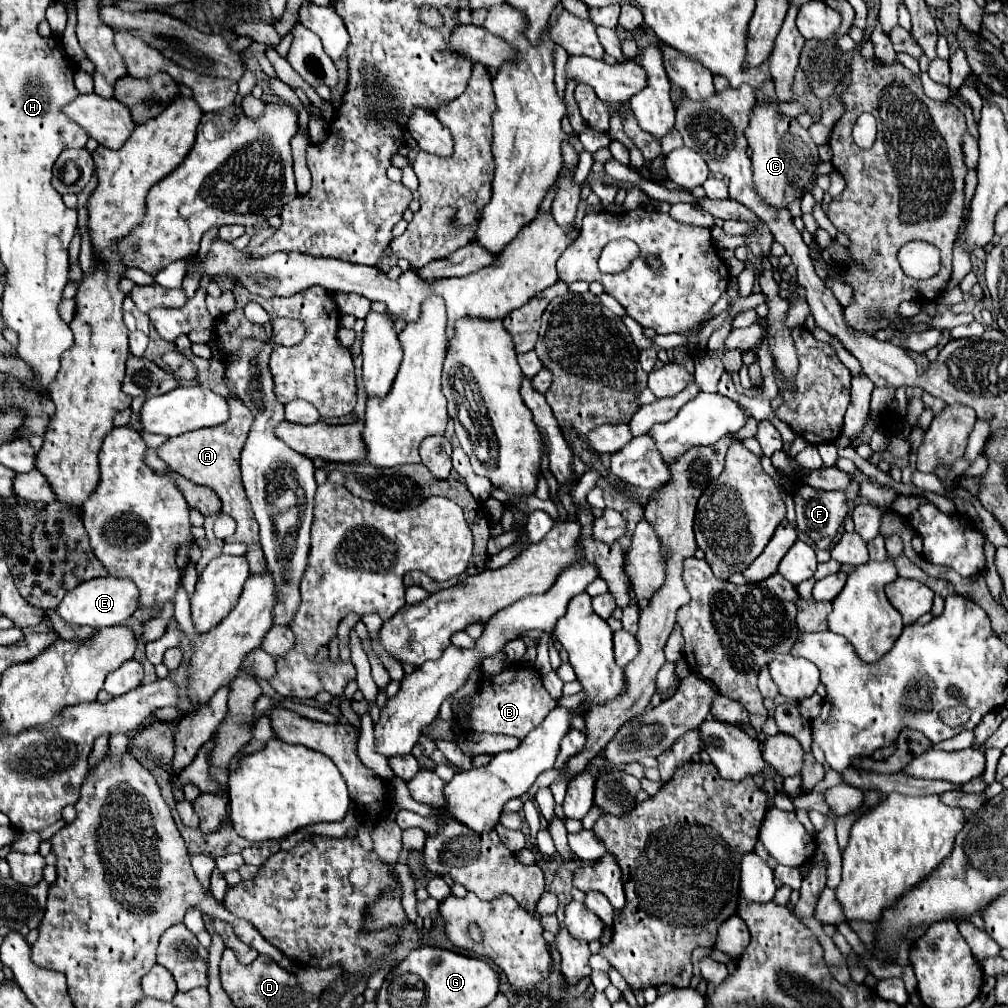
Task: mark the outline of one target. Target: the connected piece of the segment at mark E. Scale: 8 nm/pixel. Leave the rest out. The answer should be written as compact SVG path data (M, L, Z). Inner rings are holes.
M97 577L89 579L75 587L75 591L67 593L59 607L55 609L67 623L91 625L91 627L111 627L129 619L139 609L139 589L131 579L123 577Z

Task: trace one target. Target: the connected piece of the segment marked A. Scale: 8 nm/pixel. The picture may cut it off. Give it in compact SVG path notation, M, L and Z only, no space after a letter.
M239 399L229 401L229 411L231 417L227 423L219 425L219 427L211 427L211 429L199 429L199 431L191 431L187 435L177 435L167 439L159 449L157 455L179 475L183 475L185 479L197 483L197 485L205 485L211 487L219 499L223 501L223 509L227 515L231 515L237 521L237 531L233 537L227 538L226 542L245 543L249 549L245 553L247 561L249 561L249 573L263 573L265 569L265 557L261 551L261 543L259 543L259 527L257 521L253 517L251 511L251 503L247 503L247 495L243 491L243 483L241 483L241 469L239 469L239 455L243 449L243 443L247 439L247 433L251 429L253 423L253 415L251 411L247 411L247 407L241 405Z

